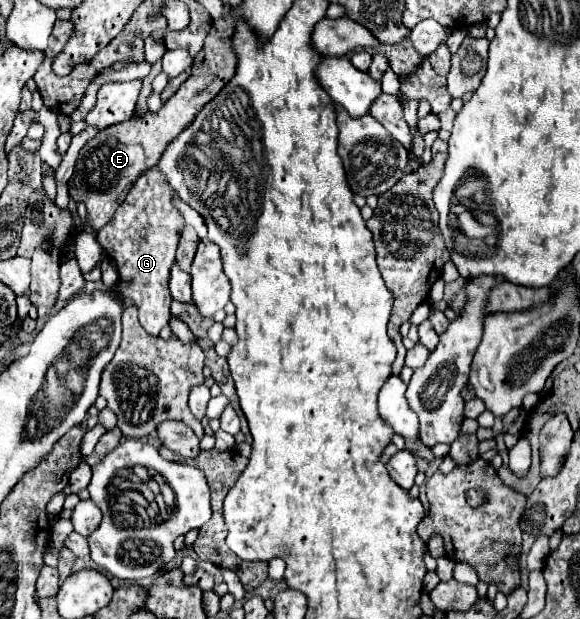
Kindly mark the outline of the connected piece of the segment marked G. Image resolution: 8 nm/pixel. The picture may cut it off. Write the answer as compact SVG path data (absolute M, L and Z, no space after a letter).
M159 166L149 168L139 176L139 180L129 190L125 202L117 208L115 216L97 232L97 242L107 246L109 256L115 260L115 266L121 274L119 294L123 298L131 298L139 310L141 326L157 336L163 326L171 320L171 296L169 296L169 272L175 264L175 252L185 228L181 212L173 204L173 188L167 184L165 174Z

